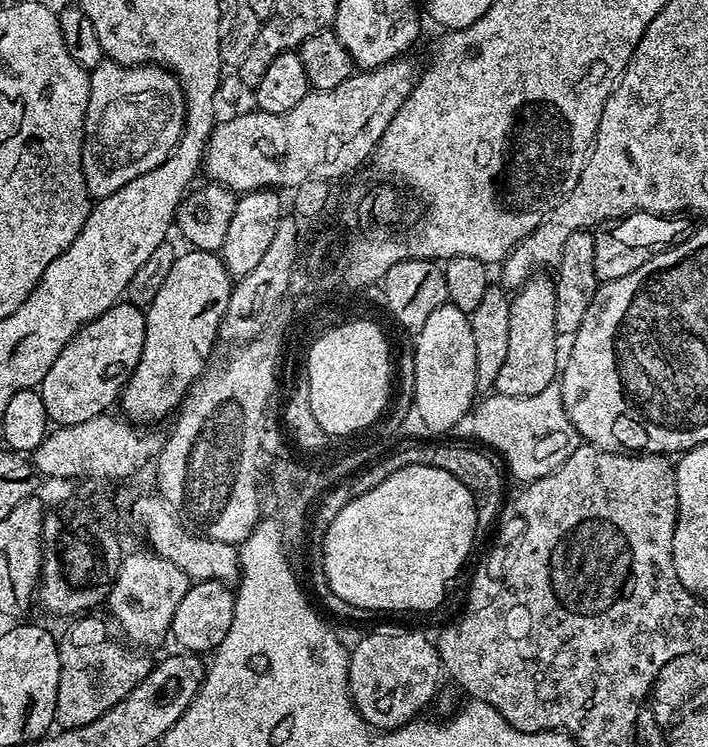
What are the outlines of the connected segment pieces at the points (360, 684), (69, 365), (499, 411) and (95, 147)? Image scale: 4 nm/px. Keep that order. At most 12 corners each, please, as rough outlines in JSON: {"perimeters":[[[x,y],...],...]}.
{"perimeters":[[[420,632],[351,645],[348,694],[368,727],[417,719],[442,680]],[[118,302],[54,358],[53,425],[105,415],[142,358],[145,309]],[[560,385],[485,395],[467,417],[476,442],[531,482],[581,443]],[[155,64],[88,77],[91,197],[154,170],[184,129],[184,88]]]}

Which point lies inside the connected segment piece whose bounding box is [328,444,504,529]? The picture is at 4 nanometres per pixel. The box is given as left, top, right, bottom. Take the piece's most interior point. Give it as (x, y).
(476, 471)

